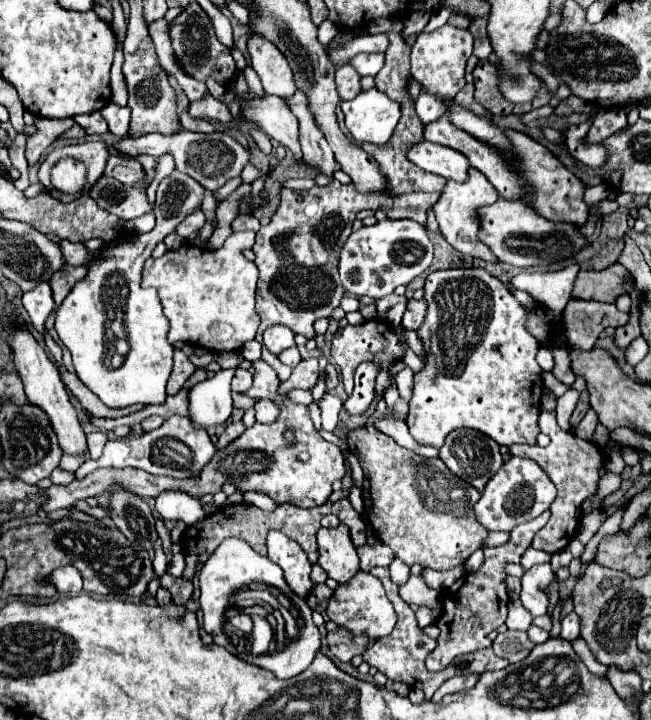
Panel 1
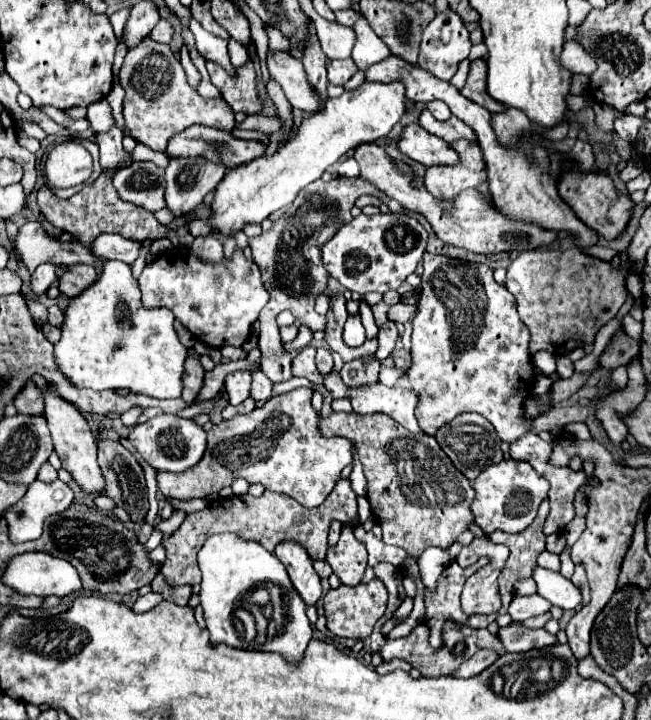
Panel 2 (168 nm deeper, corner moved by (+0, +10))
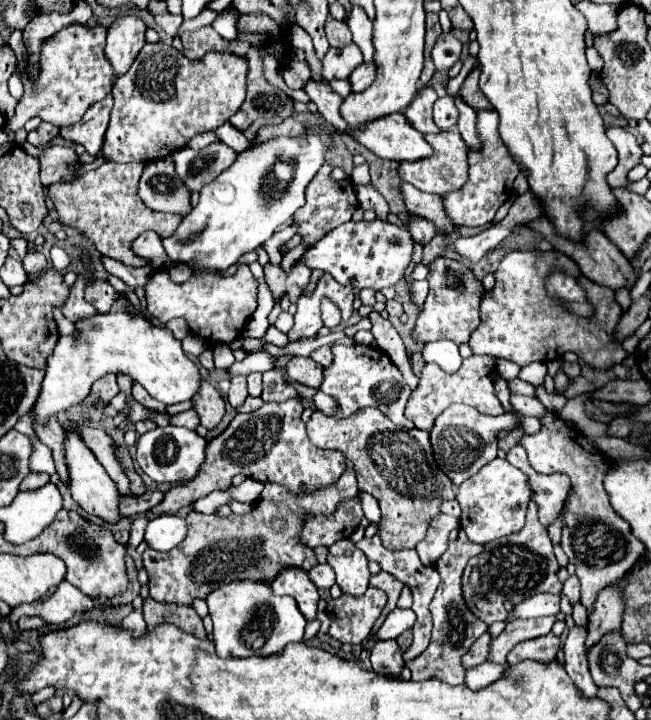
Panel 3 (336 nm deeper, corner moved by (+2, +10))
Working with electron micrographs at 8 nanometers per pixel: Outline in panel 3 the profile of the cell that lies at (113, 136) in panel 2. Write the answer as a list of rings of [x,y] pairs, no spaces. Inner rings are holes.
[[[109,95],[101,103],[91,105],[89,111],[81,117],[81,121],[77,125],[61,129],[59,135],[67,141],[83,145],[85,151],[95,157],[103,145],[103,137],[105,137],[105,131],[109,125],[111,107],[113,107],[113,97]]]

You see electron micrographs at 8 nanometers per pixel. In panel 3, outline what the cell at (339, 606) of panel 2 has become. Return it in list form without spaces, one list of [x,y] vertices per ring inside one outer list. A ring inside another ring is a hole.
[[[369,587],[365,595],[351,597],[341,595],[327,603],[327,615],[331,619],[329,635],[341,643],[363,643],[371,633],[375,621],[379,619],[383,607],[387,603],[385,593],[381,589]]]

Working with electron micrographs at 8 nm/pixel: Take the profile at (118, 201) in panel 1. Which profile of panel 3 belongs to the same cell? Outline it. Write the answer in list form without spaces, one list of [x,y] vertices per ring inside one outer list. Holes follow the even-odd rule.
[[[173,157],[147,163],[141,175],[139,195],[147,207],[163,213],[187,215],[191,211],[191,195],[175,173]]]

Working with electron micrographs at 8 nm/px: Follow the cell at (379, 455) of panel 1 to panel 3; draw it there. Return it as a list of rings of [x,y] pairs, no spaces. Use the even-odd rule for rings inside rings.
[[[365,407],[341,421],[315,411],[307,423],[307,431],[315,447],[345,453],[357,473],[359,491],[365,491],[379,501],[383,519],[377,533],[387,549],[415,549],[425,537],[431,519],[441,513],[441,501],[455,499],[451,479],[441,473],[433,459],[429,433],[421,429],[395,429],[375,407]]]

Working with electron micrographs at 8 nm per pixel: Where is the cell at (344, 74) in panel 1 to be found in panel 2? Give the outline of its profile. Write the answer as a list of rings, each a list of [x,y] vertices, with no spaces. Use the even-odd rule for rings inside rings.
[[[349,57],[349,59],[341,59],[341,61],[327,61],[327,77],[329,77],[329,83],[333,85],[345,85],[357,71],[357,65],[355,61]]]

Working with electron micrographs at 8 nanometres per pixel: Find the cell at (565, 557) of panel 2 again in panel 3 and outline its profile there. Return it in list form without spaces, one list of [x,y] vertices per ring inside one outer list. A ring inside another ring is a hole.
[[[575,575],[565,581],[565,585],[563,585],[563,595],[569,599],[571,605],[579,603],[579,599],[581,599],[581,597],[579,597],[579,579],[577,579]]]

